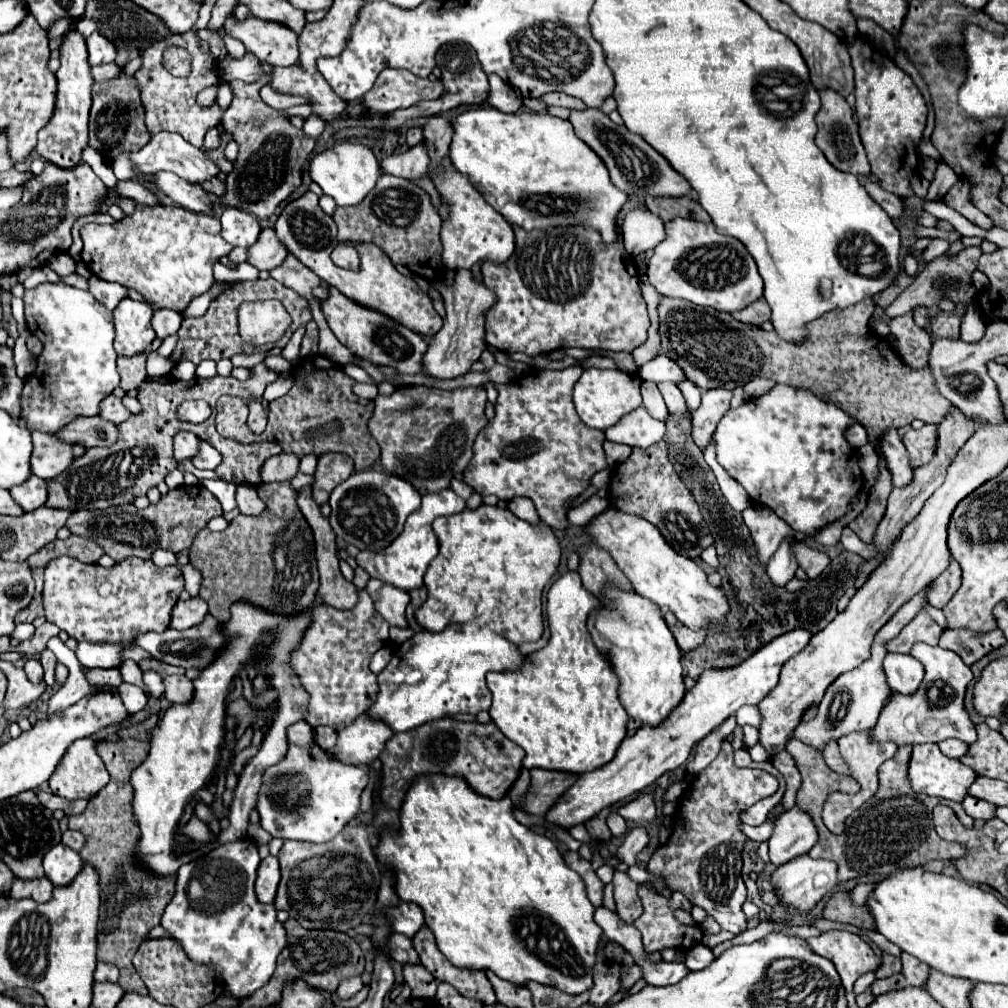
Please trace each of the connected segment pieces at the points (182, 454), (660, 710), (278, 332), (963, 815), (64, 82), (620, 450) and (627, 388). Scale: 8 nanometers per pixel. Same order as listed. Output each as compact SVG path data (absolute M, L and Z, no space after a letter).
M176 431L174 457L182 461L182 459L192 459L196 453L198 453L198 437L190 431Z
M608 589L610 607L602 607L588 619L594 643L610 653L614 671L620 677L620 701L632 719L644 725L660 725L684 699L682 651L664 623L660 607L638 593Z
M250 301L238 309L238 329L246 343L276 343L288 327L290 315L278 301Z
M948 801L946 805L954 809L954 813L958 815L958 819L960 819L960 823L962 823L962 825L964 825L966 829L970 829L970 827L972 827L972 821L974 821L974 819L970 819L970 815L968 815L968 813L966 813L966 811L962 809L962 805L960 805L960 803L956 803L956 801Z
M70 29L64 35L64 41L60 45L60 69L56 71L58 91L56 91L56 105L50 121L46 123L46 129L40 129L38 133L38 145L36 151L50 163L62 165L62 167L74 167L78 161L82 161L80 151L88 145L88 113L90 113L90 91L92 91L92 75L90 65L86 61L86 43L82 33L76 29Z
M604 441L604 451L606 451L606 459L608 459L608 465L614 467L618 465L620 461L624 461L628 455L630 455L630 447L628 445L620 445L620 443L612 443L612 441Z
M586 369L574 385L574 405L586 425L604 431L642 405L640 377L630 377L618 369Z

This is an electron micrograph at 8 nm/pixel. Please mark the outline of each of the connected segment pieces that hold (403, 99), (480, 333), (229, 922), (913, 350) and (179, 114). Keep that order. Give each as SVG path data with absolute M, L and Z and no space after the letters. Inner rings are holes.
M384 69L376 79L374 89L364 95L362 105L370 109L370 113L386 115L394 109L412 107L424 99L438 99L438 95L442 95L440 81L420 79L402 69Z
M466 269L456 271L454 285L446 287L444 293L444 305L446 305L446 319L442 329L430 339L428 351L424 355L426 371L432 377L438 379L452 379L458 375L464 375L470 371L470 365L478 361L484 347L484 313L494 305L494 295L482 285L472 279L472 273Z
M252 839L220 845L202 859L178 869L176 893L162 915L164 931L180 943L190 961L220 973L236 999L250 997L264 987L276 969L276 959L286 947L284 923L276 919L274 903L260 903L254 893L258 849ZM202 885L206 897L202 897Z
M910 315L894 317L890 319L890 333L898 339L900 345L900 357L904 365L912 369L924 369L926 367L926 353L930 351L932 339L923 328L918 327Z
M194 27L182 35L182 43L184 43L182 47L192 57L192 71L190 71L190 77L184 77L184 79L174 77L174 89L176 91L172 91L172 75L162 67L162 51L168 47L166 41L158 41L158 45L152 45L142 53L142 67L134 73L134 77L138 81L138 89L140 89L140 95L142 95L144 109L146 109L146 127L148 127L148 131L150 133L176 131L188 143L192 143L196 147L202 147L206 131L220 123L220 115L222 113L220 113L218 105L212 105L208 109L198 107L196 105L196 95L204 87L218 83L218 69L216 69L216 65L212 61L212 55L210 53L202 53L198 49L196 29Z

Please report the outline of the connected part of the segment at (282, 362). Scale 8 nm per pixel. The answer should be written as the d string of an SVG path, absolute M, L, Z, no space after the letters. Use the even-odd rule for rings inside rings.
M266 357L264 359L264 365L270 369L270 371L274 371L274 373L278 373L278 375L284 375L284 373L288 373L288 369L290 369L290 363L284 359L284 357Z

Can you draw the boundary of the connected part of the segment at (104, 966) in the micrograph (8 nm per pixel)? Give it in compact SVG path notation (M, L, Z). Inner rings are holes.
M98 963L96 973L94 973L94 981L116 983L118 981L118 967L112 965L112 963Z

